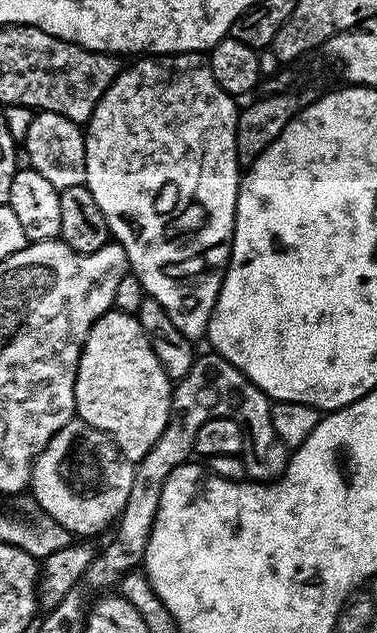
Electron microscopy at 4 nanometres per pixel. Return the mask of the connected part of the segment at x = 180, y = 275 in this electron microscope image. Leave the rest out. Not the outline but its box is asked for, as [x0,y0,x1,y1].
[84,52,240,342]

